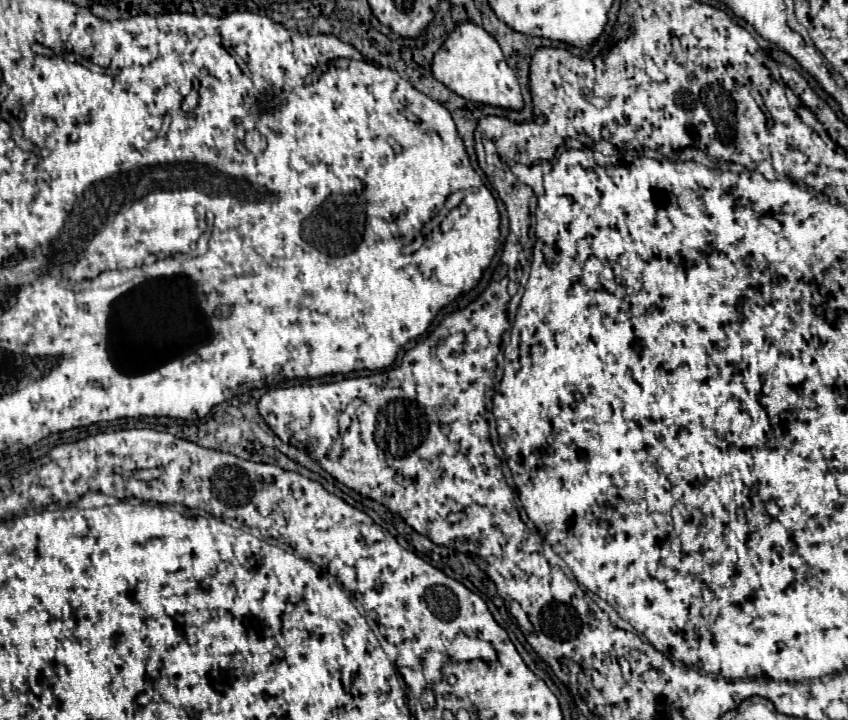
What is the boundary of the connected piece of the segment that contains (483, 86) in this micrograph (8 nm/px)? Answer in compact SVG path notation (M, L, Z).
M464 22L456 26L456 30L448 36L448 40L442 44L442 48L434 56L432 74L448 90L456 92L466 100L508 108L508 110L522 110L524 106L516 74L506 64L500 46L486 30L482 30L472 22Z

